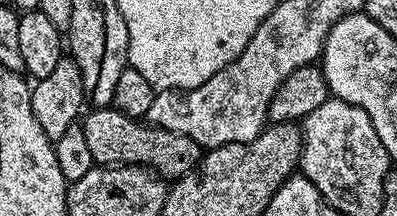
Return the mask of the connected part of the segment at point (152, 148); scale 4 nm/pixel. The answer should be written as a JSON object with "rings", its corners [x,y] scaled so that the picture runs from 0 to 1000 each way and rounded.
{"rings":[[[232,495],[227,514],[207,542],[204,588],[224,671],[224,713],[234,713],[242,764],[358,759],[413,824],[448,824],[484,796],[516,718],[514,690],[486,657],[486,639],[436,602],[393,593],[358,551],[320,542],[290,495]]]}

